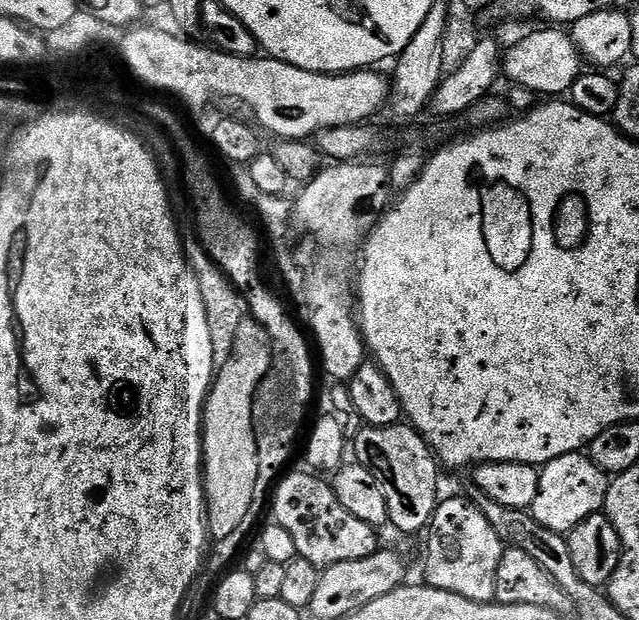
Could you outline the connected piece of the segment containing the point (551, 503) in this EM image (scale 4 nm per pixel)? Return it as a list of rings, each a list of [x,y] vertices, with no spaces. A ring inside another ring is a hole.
[[[585,452],[569,453],[552,459],[541,466],[538,478],[540,487],[528,512],[534,516],[536,523],[548,527],[548,531],[568,535],[577,525],[584,523],[584,519],[605,510],[611,478]]]

